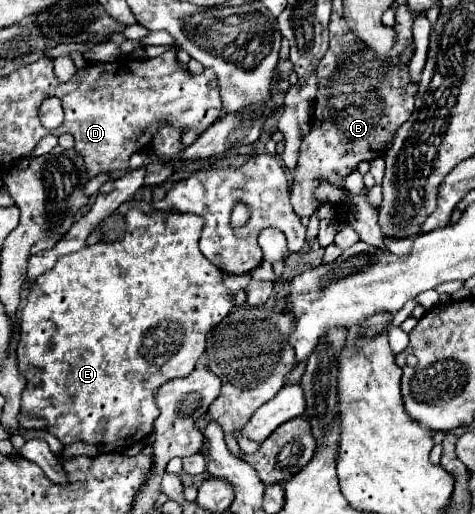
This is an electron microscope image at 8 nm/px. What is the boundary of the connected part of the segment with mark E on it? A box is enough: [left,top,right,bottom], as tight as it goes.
[19,207,235,447]

